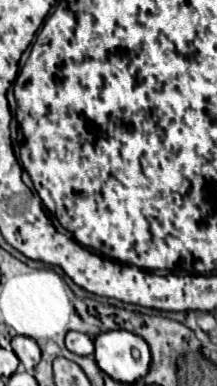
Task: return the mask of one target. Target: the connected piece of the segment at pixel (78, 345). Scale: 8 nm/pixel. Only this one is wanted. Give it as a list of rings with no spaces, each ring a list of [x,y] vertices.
[[[70,331],[66,335],[66,347],[76,353],[76,355],[90,355],[94,353],[94,343],[88,335],[84,333],[78,333],[78,331]]]

